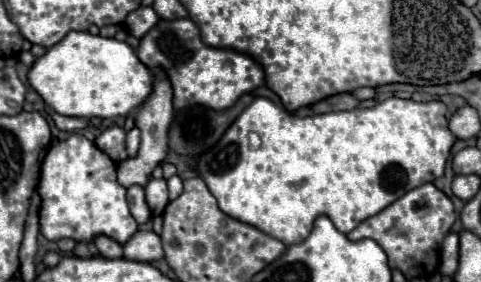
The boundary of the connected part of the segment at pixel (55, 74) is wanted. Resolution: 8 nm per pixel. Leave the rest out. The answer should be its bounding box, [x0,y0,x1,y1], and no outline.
[28,31,154,119]

